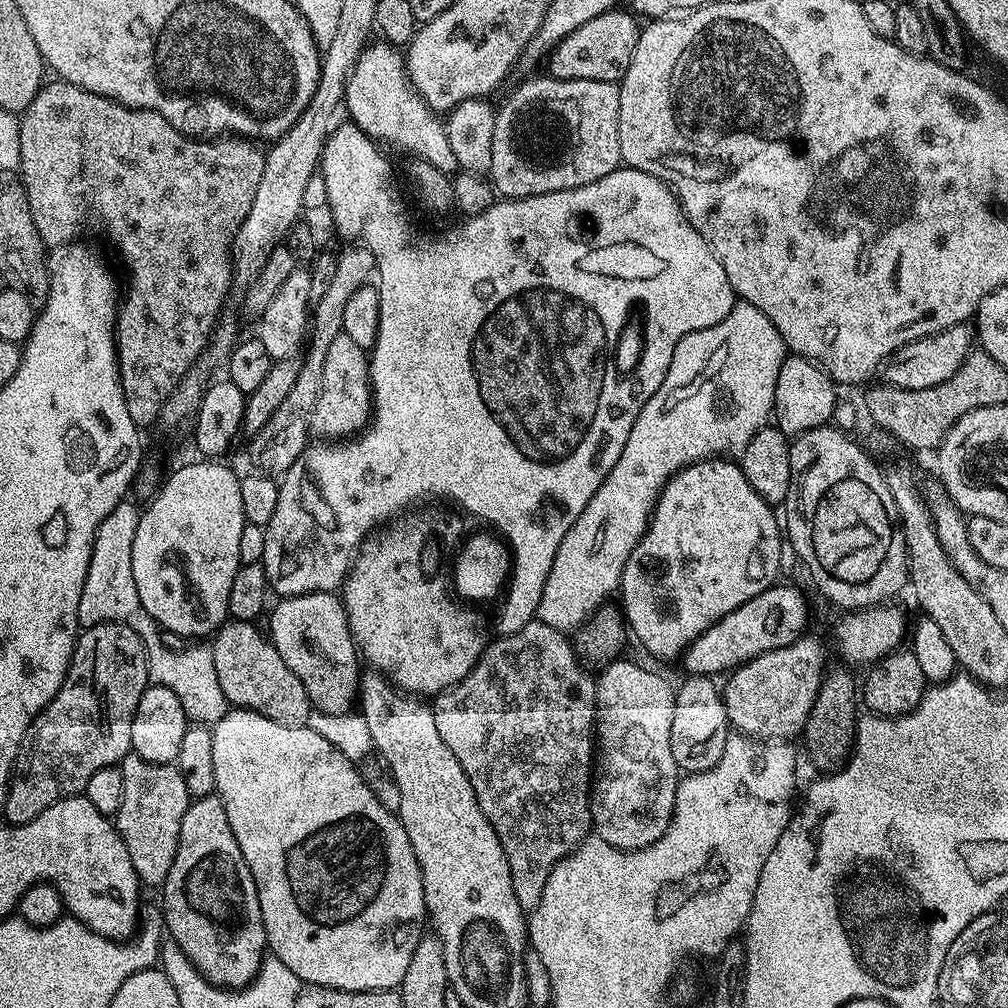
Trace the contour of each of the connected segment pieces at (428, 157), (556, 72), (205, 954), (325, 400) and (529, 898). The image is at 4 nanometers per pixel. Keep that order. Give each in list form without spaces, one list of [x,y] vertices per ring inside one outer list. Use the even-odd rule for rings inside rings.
[[[369,43],[352,67],[342,101],[343,107],[348,107],[347,119],[371,140],[381,145],[397,144],[398,147],[413,152],[417,161],[430,162],[430,166],[442,170],[442,174],[455,177],[459,162],[448,145],[445,121],[409,82],[405,53],[395,44],[379,43]]]
[[[613,10],[598,14],[598,18],[590,18],[590,22],[578,26],[578,30],[574,30],[574,34],[566,34],[566,38],[562,38],[562,42],[558,42],[556,49],[549,52],[546,57],[547,75],[552,76],[555,80],[593,80],[594,82],[623,80],[626,70],[630,66],[630,58],[634,58],[634,50],[640,41],[642,24],[631,11],[620,11]]]
[[[197,796],[182,814],[178,850],[163,892],[164,927],[186,958],[211,984],[245,988],[258,974],[268,952],[268,939],[250,866],[242,858],[219,796]]]
[[[342,334],[330,343],[322,366],[322,382],[317,390],[317,401],[308,415],[308,427],[313,437],[335,442],[359,433],[367,425],[372,414],[368,361],[365,349],[359,348]]]
[[[533,619],[522,630],[509,636],[500,636],[496,641],[485,647],[480,661],[466,674],[466,678],[459,680],[445,692],[436,693],[430,707],[434,714],[434,726],[438,726],[438,734],[442,742],[450,746],[450,754],[458,758],[458,766],[466,770],[466,778],[470,778],[470,786],[478,798],[478,806],[482,814],[494,826],[494,834],[498,834],[498,842],[502,842],[502,850],[506,854],[506,862],[510,866],[510,882],[514,886],[514,898],[518,898],[518,906],[524,908],[525,913],[531,914],[542,898],[542,890],[546,886],[546,878],[550,870],[559,860],[565,860],[580,843],[588,839],[593,831],[592,802],[590,793],[594,779],[594,725],[596,722],[596,682],[593,673],[588,673],[576,650],[573,641],[565,633],[554,626],[546,626],[542,621]]]

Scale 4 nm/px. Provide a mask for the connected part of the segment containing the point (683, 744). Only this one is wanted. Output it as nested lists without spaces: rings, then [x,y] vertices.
[[[688,676],[675,689],[674,719],[670,721],[670,750],[681,773],[705,772],[722,758],[730,725],[721,689],[710,676]]]

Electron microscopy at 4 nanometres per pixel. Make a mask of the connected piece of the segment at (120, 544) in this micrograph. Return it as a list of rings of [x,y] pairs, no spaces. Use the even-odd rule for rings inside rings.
[[[122,502],[102,518],[98,530],[94,534],[90,566],[86,570],[86,582],[82,586],[82,598],[78,598],[78,621],[81,625],[125,624],[142,638],[148,663],[148,679],[152,684],[166,686],[166,690],[174,690],[178,694],[178,702],[182,702],[182,710],[189,721],[194,724],[217,724],[230,710],[226,694],[222,694],[222,686],[218,683],[218,670],[214,670],[214,654],[207,643],[200,642],[197,648],[185,647],[184,651],[170,650],[162,644],[161,629],[155,620],[146,614],[146,606],[142,606],[142,598],[138,598],[138,586],[134,586],[134,534],[138,534],[138,522],[141,509],[129,502]]]

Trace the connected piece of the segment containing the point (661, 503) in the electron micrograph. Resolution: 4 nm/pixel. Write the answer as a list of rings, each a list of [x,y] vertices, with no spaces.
[[[728,458],[700,460],[696,464],[689,464],[687,468],[680,469],[680,471],[675,472],[670,477],[656,500],[656,509],[652,512],[652,519],[648,521],[648,529],[644,531],[642,538],[634,546],[634,550],[622,570],[622,578],[618,589],[622,615],[627,627],[630,629],[631,635],[633,632],[640,639],[641,646],[652,656],[661,656],[664,660],[672,660],[676,656],[677,659],[684,649],[689,644],[692,644],[694,638],[698,638],[706,630],[710,630],[710,626],[714,626],[714,622],[718,622],[726,614],[730,614],[730,610],[738,610],[738,606],[750,602],[750,598],[762,594],[767,588],[771,588],[777,583],[778,577],[776,577],[776,572],[779,573],[781,571],[781,521],[778,519],[777,513],[776,516],[772,513],[775,512],[773,505],[763,500],[758,494],[758,490],[754,490],[754,486],[750,486],[750,482],[746,482],[746,474],[742,474],[739,463],[732,461],[731,464],[730,461],[731,459]]]

